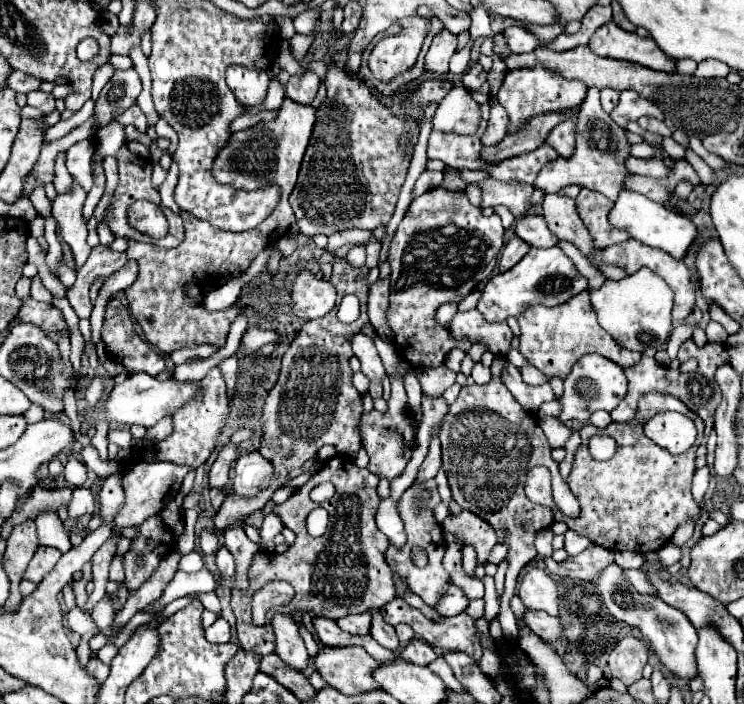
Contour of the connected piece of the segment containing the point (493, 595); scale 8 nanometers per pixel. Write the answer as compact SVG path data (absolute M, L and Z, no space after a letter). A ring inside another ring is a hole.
M483 577L483 583L485 583L485 619L487 621L493 621L497 615L499 615L499 593L495 589L495 581L493 577Z

